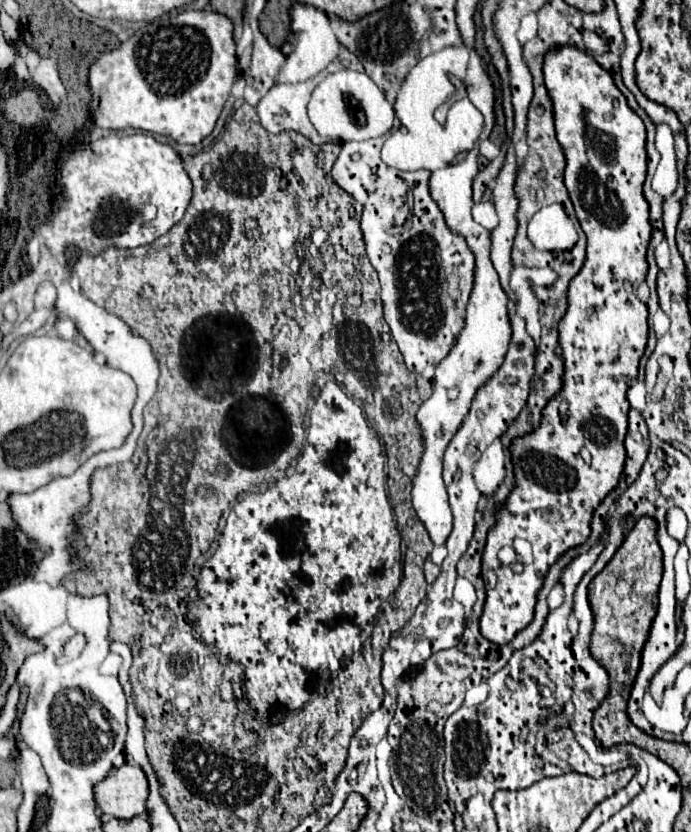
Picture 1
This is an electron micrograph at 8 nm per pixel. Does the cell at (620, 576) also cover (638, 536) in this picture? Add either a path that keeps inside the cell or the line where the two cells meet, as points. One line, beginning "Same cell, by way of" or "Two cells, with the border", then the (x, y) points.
Same cell, by way of (634, 555)

